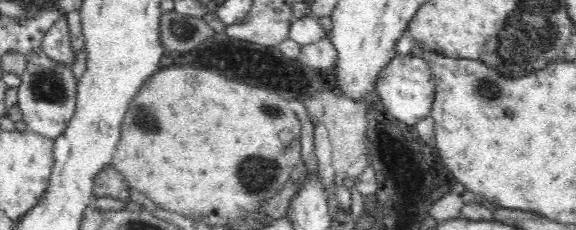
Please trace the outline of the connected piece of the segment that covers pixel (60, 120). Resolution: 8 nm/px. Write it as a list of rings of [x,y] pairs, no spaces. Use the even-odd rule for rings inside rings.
[[[31,50],[25,54],[25,71],[21,73],[21,85],[18,88],[19,106],[22,110],[22,120],[26,129],[45,137],[56,138],[63,136],[71,119],[75,116],[77,106],[77,77],[71,69],[71,64],[57,62],[49,54],[39,50]]]

